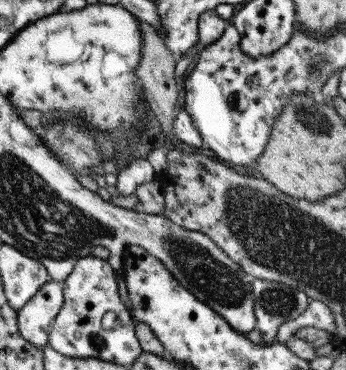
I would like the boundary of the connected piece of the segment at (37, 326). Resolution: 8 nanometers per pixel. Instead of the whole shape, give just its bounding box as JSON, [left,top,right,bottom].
[17,279,63,347]

